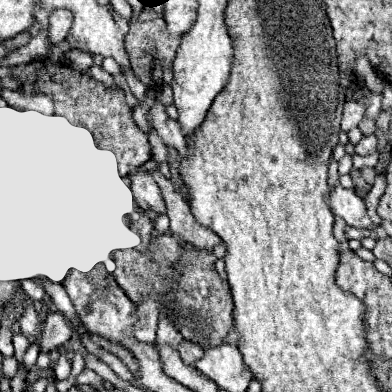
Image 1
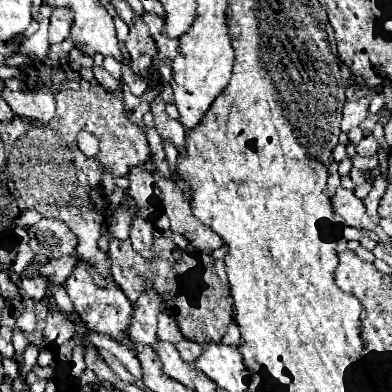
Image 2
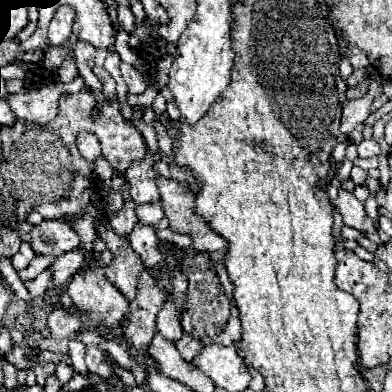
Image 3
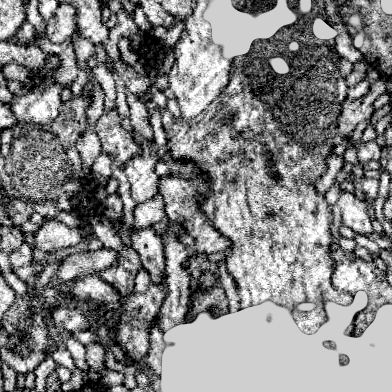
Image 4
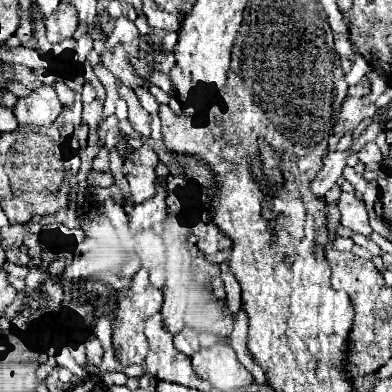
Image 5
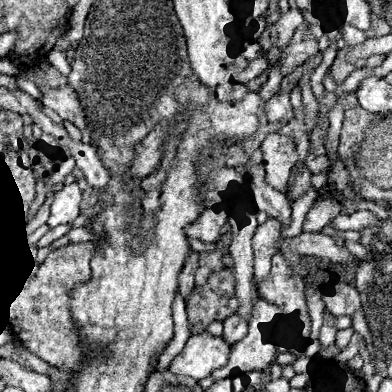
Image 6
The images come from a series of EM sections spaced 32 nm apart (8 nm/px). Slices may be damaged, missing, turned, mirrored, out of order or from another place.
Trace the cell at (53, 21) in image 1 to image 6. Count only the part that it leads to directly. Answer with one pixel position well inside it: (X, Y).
(352, 9)

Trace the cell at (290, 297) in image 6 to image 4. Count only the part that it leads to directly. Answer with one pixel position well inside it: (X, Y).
(133, 333)

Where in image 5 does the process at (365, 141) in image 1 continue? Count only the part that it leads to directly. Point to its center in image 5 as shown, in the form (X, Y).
(371, 153)

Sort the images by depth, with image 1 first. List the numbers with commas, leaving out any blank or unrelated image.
1, 2, 3, 4, 5, 6

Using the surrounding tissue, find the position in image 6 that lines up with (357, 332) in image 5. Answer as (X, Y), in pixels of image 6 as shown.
(63, 323)

